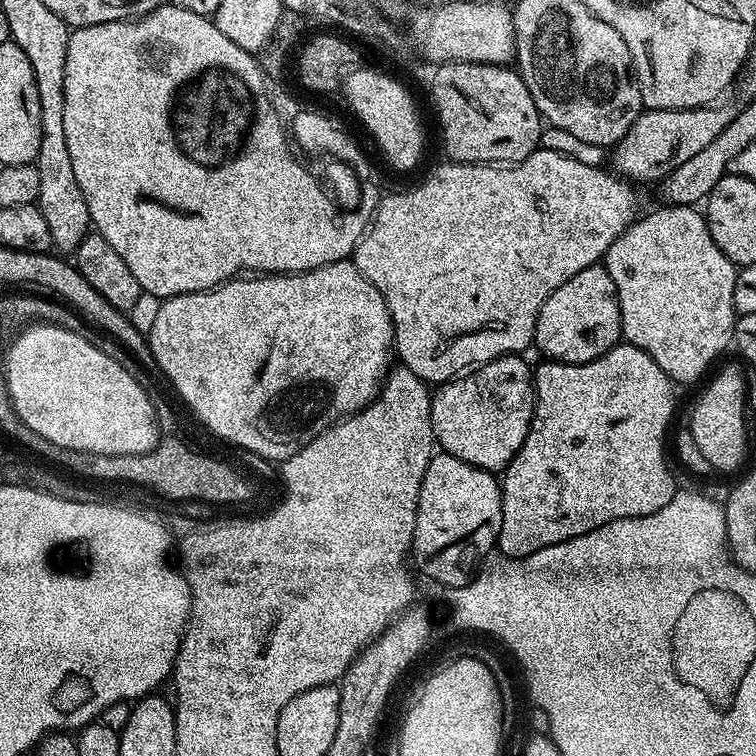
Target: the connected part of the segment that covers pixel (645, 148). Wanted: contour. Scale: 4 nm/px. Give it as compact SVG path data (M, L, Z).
M709 106L706 108L683 108L682 110L658 110L650 108L641 111L640 117L630 126L630 130L614 145L616 152L615 171L629 181L663 181L682 162L690 162L694 154L706 150L726 126L735 118L737 109Z

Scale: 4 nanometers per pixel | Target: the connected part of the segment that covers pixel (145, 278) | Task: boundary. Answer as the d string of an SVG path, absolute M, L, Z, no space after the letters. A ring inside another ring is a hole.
M171 2L161 3L160 7L152 12L147 12L142 17L134 20L115 20L114 22L106 22L105 24L87 24L85 28L76 28L68 37L68 45L66 46L66 82L64 83L64 97L66 98L65 111L65 129L66 129L66 150L70 150L70 163L74 166L74 178L78 178L78 187L82 190L82 198L86 198L86 206L90 210L90 218L92 219L92 228L99 232L102 238L106 238L106 242L110 242L110 246L114 246L114 251L122 257L122 262L126 262L126 266L130 270L130 274L134 274L134 278L138 278L138 286L141 292L149 292L161 298L169 296L181 296L182 294L190 294L191 292L209 292L211 288L217 288L219 284L223 284L225 280L233 279L237 274L245 268L248 274L291 274L293 272L309 272L318 266L326 266L330 262L338 262L339 260L347 260L355 253L356 243L366 231L366 216L363 211L341 211L337 207L337 201L333 199L329 193L322 193L316 188L316 184L312 182L300 172L300 176L296 176L296 184L288 184L292 180L292 176L280 176L274 174L278 172L278 166L282 166L278 162L278 144L282 148L282 142L290 142L289 133L286 131L286 124L281 120L266 120L266 124L260 126L258 132L258 140L252 140L248 150L240 156L236 156L234 148L236 148L236 132L230 132L230 136L226 136L226 128L224 126L224 116L226 110L214 110L214 100L226 100L226 98L238 98L238 94L242 94L242 86L240 82L236 82L234 78L230 78L230 74L250 74L248 78L258 78L258 70L262 67L261 61L257 59L253 53L242 50L242 46L234 46L234 42L230 42L230 38L226 38L226 34L222 34L222 30L218 30L218 26L209 17L199 16L185 8L174 6Z

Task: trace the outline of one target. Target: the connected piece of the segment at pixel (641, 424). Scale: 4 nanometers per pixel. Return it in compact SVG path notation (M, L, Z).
M621 342L615 344L606 354L602 354L590 362L563 364L557 360L545 359L543 363L535 365L534 368L536 405L532 411L532 421L528 427L528 433L518 454L514 454L508 467L503 469L500 484L502 526L500 527L498 552L501 556L509 556L515 560L526 558L551 544L566 542L570 538L586 534L606 522L654 514L658 510L662 510L662 506L666 506L666 502L670 502L670 498L674 498L674 494L678 491L678 484L672 481L672 472L668 469L667 458L664 457L664 435L668 432L668 423L671 422L672 411L676 408L676 396L672 393L674 382L661 370L658 362L654 362L654 358L650 358L650 354L638 350L633 344Z

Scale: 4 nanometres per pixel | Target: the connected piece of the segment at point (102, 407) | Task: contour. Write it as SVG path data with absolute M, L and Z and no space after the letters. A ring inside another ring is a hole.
M43 322L33 323L24 330L9 346L4 368L8 371L7 399L11 400L18 419L30 431L62 450L77 454L88 452L92 456L142 454L156 447L162 433L157 427L155 408L135 375L127 373L122 364L107 357L98 346L76 332Z

